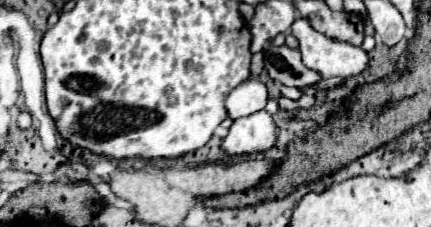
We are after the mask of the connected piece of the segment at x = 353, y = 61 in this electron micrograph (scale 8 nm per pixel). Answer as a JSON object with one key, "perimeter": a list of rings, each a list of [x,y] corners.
{"perimeter":[[[295,18],[291,24],[291,34],[299,40],[299,52],[303,64],[309,70],[319,72],[323,78],[331,76],[357,76],[369,66],[369,56],[363,48],[353,44],[343,44],[315,32],[305,18]]]}

